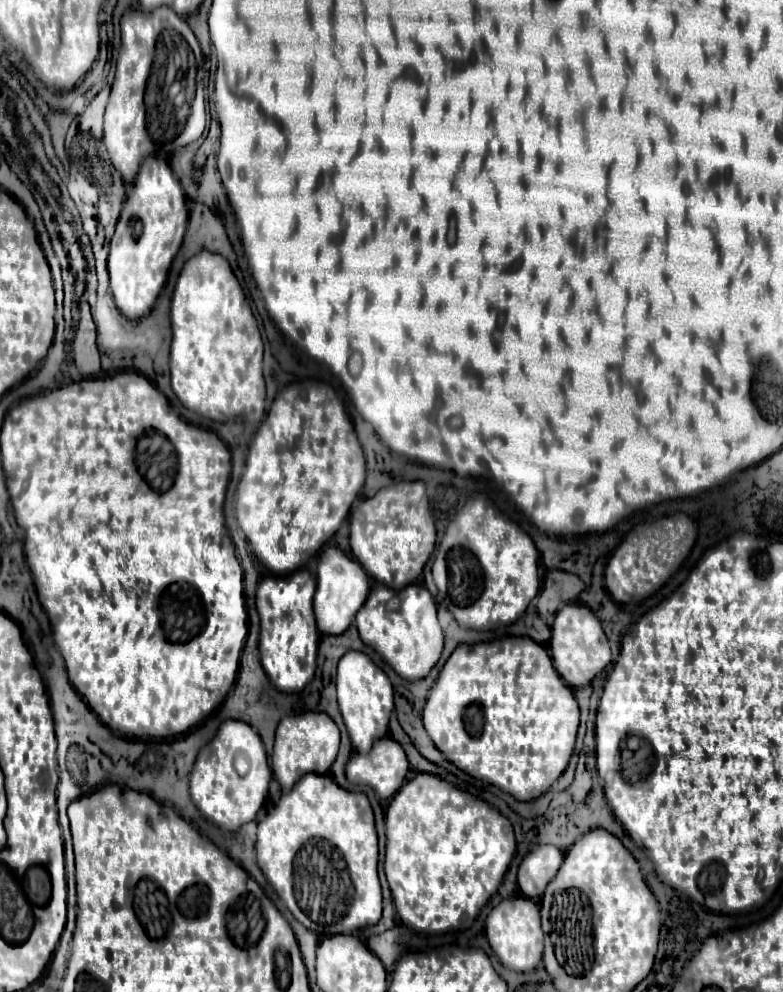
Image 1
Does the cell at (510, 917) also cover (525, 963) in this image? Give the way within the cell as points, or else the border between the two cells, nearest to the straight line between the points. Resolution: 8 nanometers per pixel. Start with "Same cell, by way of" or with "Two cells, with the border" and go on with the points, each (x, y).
Same cell, by way of (520, 940)

